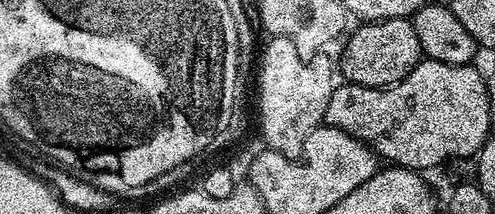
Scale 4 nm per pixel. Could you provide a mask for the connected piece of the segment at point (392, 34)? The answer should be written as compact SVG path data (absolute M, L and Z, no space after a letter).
M411 19L369 20L356 27L360 28L354 29L353 32L351 29L347 33L343 41L344 49L340 52L340 64L338 60L339 75L341 72L347 83L388 88L392 84L402 82L402 78L406 78L406 74L410 74L414 66L420 64L424 51L418 42L418 34L414 34Z

